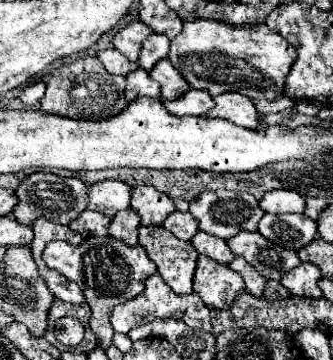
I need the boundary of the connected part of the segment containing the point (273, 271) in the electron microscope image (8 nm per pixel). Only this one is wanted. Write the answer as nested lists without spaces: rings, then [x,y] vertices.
[[[240,231],[236,237],[226,241],[234,255],[244,257],[264,279],[280,281],[284,273],[300,265],[298,253],[292,249],[284,249],[260,233]]]

